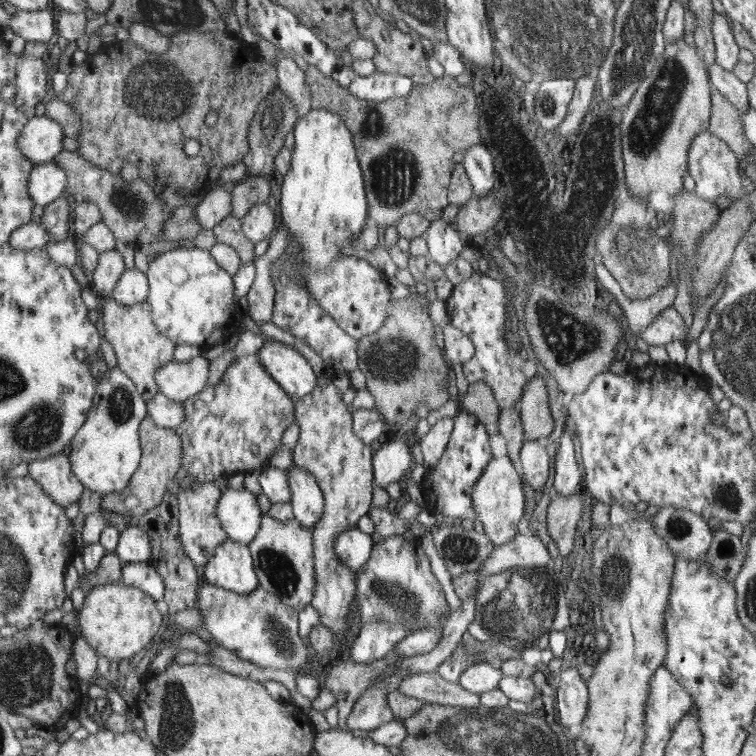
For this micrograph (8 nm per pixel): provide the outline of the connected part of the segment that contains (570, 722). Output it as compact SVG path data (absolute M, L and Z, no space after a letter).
M577 668L561 671L554 682L556 708L563 729L574 739L582 732L581 722L586 716L589 694L586 682L578 674Z

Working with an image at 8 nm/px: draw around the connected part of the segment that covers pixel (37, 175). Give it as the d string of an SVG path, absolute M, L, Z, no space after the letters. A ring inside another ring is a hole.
M54 161L35 164L30 177L32 201L38 208L67 195L67 172Z

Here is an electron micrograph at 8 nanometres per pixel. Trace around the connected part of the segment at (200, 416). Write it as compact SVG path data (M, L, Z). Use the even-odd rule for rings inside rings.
M257 353L237 358L227 367L216 386L208 383L198 394L183 402L184 422L174 429L182 438L184 474L191 476L194 483L210 482L220 476L231 477L266 466L280 448L284 430L294 422L295 403L292 396L271 377Z

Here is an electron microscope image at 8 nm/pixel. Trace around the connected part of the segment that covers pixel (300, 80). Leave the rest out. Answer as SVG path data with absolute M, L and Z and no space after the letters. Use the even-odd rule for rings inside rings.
M280 55L277 66L277 86L292 101L296 115L304 117L314 107L310 90L306 86L306 73L290 56Z

